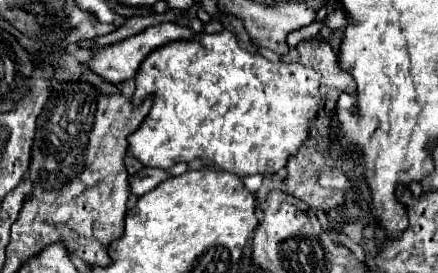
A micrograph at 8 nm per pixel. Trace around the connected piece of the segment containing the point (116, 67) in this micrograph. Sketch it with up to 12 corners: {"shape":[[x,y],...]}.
{"shape":[[177,22],[149,26],[93,54],[111,84],[137,74],[149,52],[197,34]]}

